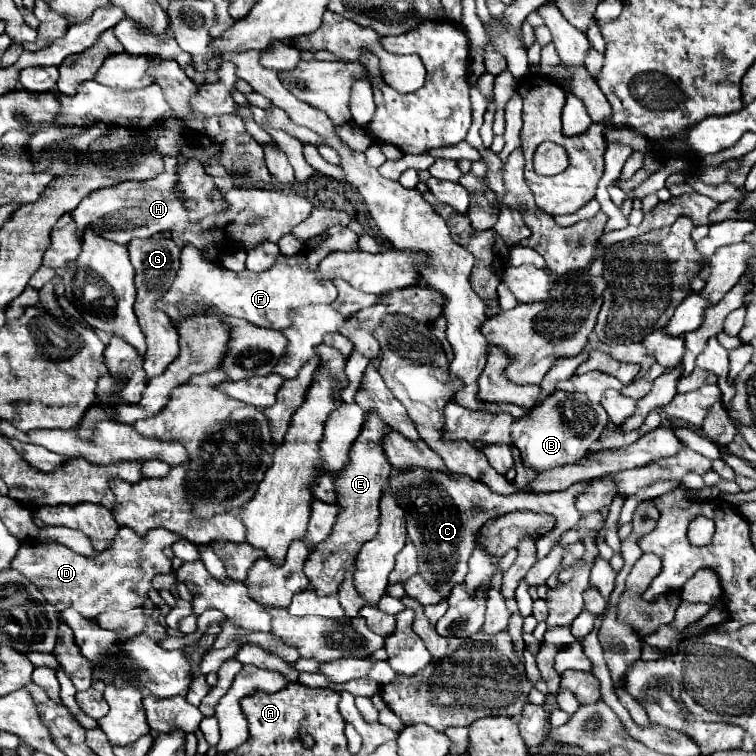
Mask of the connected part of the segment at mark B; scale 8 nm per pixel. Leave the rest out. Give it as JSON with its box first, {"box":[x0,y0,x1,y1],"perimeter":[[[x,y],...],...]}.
{"box":[512,391,610,473],"perimeter":[[[554,391],[534,409],[530,409],[522,419],[512,423],[512,445],[518,447],[522,463],[540,473],[580,461],[598,445],[600,433],[608,427],[608,423],[610,417],[604,407],[590,403],[584,393]]]}

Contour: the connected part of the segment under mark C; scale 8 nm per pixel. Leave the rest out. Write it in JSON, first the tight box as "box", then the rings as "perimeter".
{"box":[390,469,588,597],"perimeter":[[[424,469],[400,471],[390,477],[390,485],[398,497],[400,507],[406,513],[408,537],[418,549],[418,573],[436,589],[440,589],[446,597],[456,583],[462,583],[468,573],[468,557],[476,543],[476,533],[488,519],[502,517],[512,511],[536,511],[550,513],[556,517],[556,529],[546,537],[536,541],[536,561],[544,559],[550,549],[558,543],[560,535],[576,525],[576,499],[580,493],[588,489],[588,483],[576,483],[570,489],[556,493],[510,493],[498,495],[492,493],[486,485],[472,481],[462,475],[444,475]]]}

